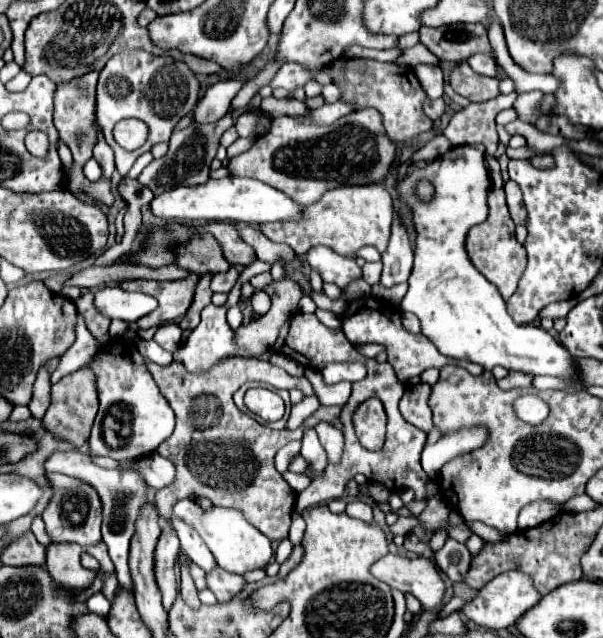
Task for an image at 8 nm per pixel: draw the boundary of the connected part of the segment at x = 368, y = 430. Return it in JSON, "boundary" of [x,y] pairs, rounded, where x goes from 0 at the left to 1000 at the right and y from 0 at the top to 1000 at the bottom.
{"boundary":[[[609,625],[585,647],[585,669],[595,685],[595,694],[612,707],[629,707],[638,688],[642,650],[629,625]]]}

